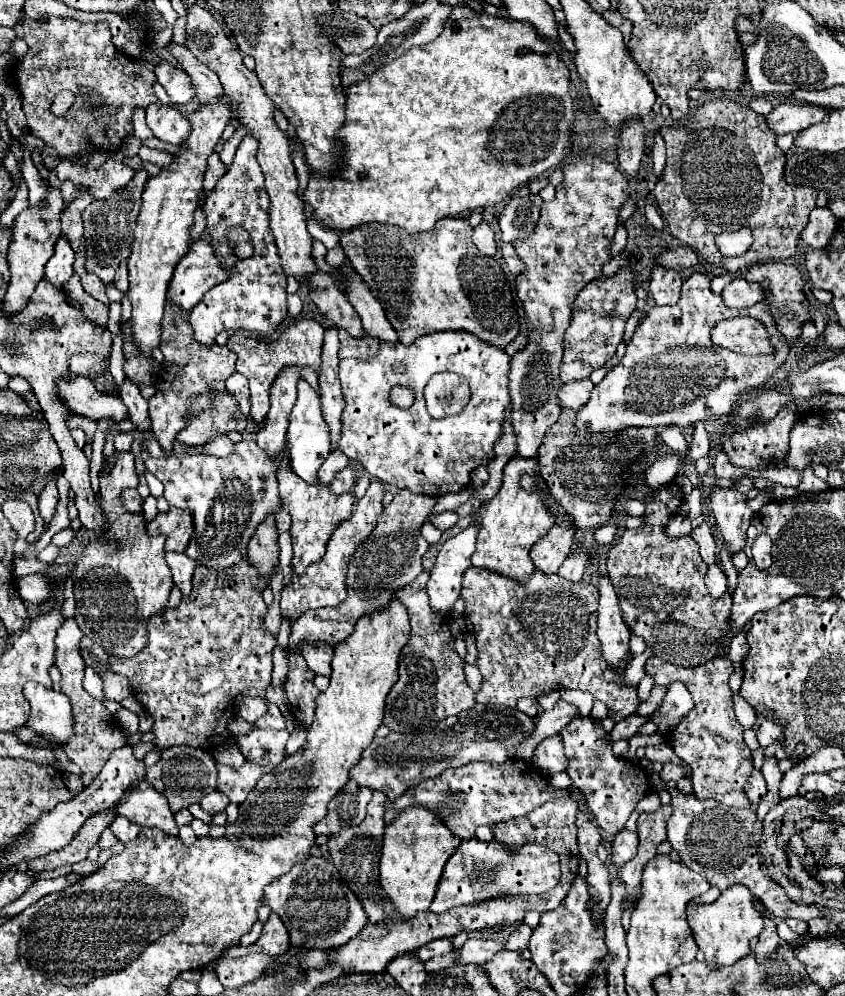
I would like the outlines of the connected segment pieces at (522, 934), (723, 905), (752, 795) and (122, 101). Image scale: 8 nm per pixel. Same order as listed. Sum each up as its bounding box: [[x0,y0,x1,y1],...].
[[505,925,531,953],[687,887,763,967],[745,769,767,805],[13,17,157,159]]

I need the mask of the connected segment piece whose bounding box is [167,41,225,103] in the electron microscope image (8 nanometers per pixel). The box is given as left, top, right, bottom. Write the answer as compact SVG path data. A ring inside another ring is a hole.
M171 41L167 47L169 47L169 53L173 55L173 59L177 59L179 67L191 77L197 99L201 103L209 103L211 99L223 99L225 97L223 87L219 87L217 75L207 65L203 65L185 45Z

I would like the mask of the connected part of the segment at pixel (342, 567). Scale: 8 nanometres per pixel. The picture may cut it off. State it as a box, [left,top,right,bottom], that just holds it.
[281,479,383,621]

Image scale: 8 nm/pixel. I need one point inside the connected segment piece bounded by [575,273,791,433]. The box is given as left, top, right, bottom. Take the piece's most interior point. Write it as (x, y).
(672, 374)

